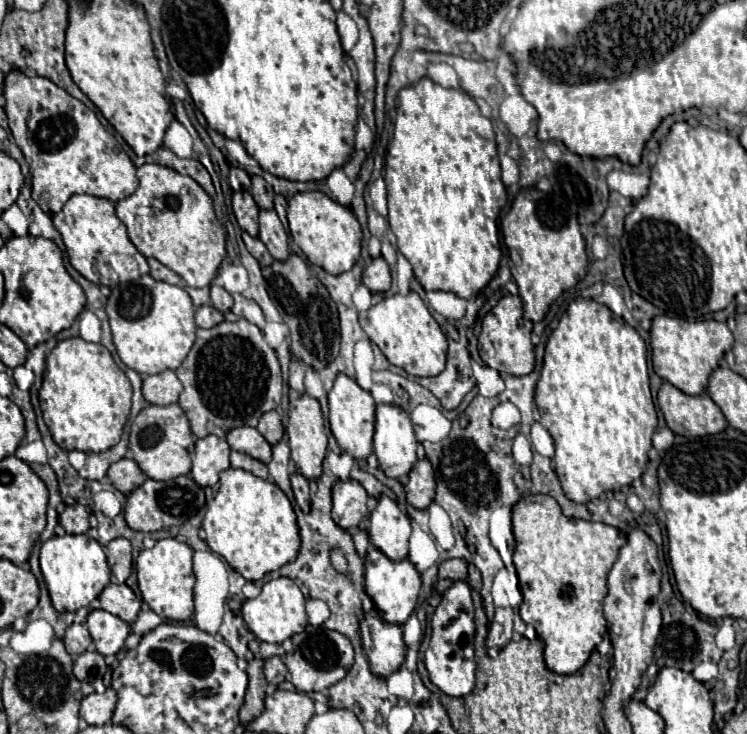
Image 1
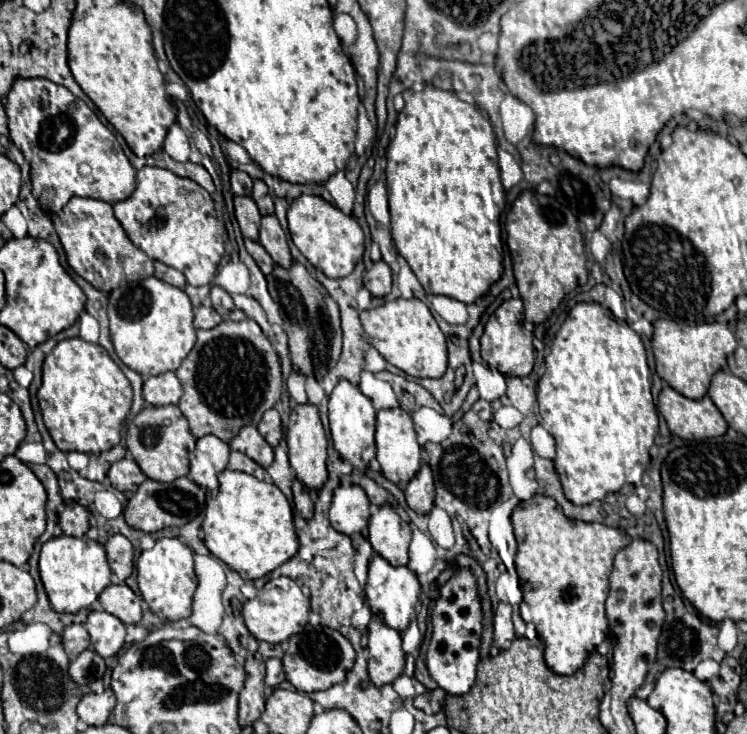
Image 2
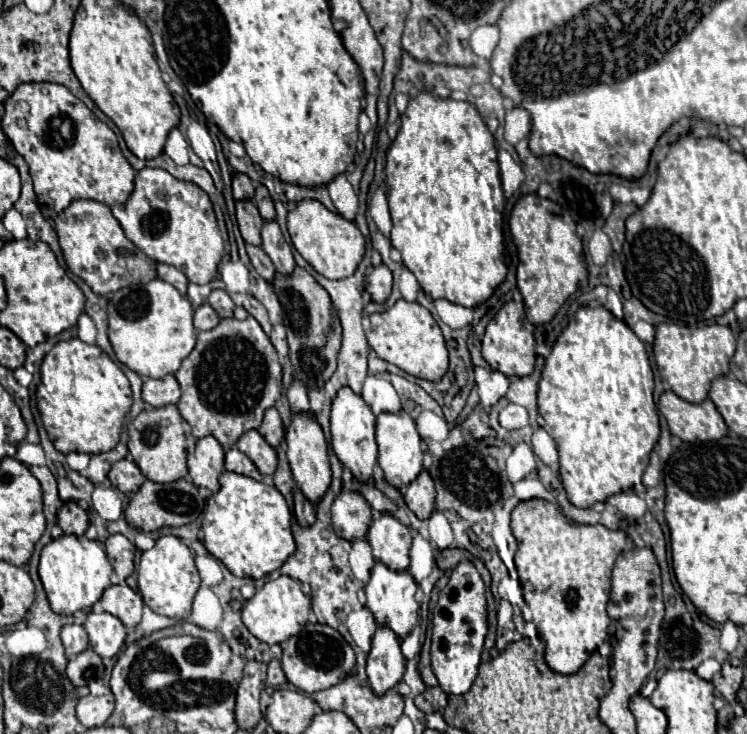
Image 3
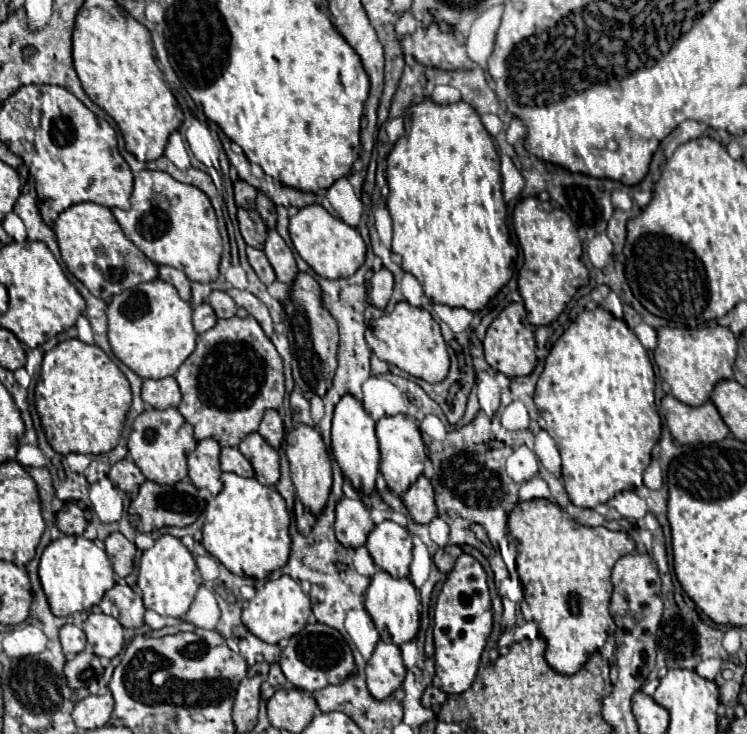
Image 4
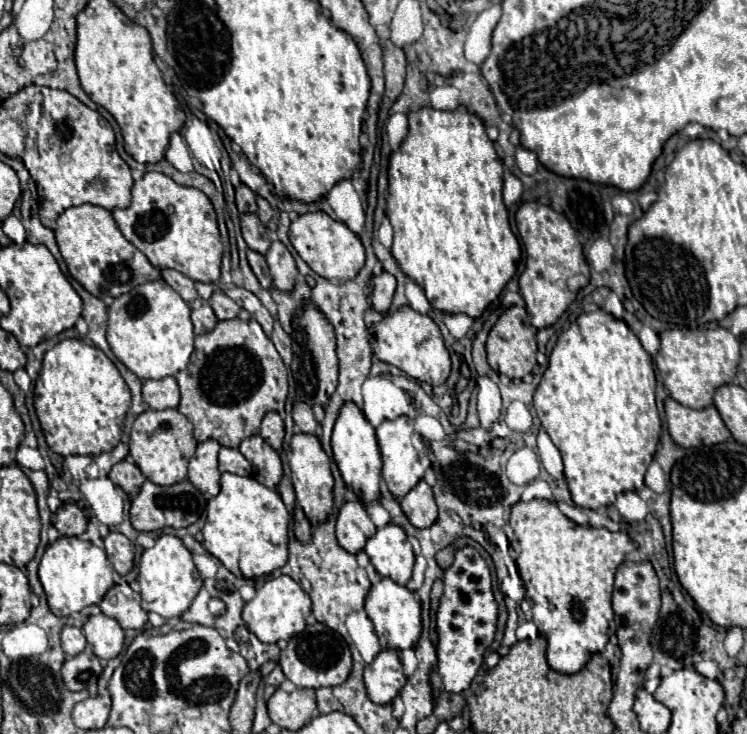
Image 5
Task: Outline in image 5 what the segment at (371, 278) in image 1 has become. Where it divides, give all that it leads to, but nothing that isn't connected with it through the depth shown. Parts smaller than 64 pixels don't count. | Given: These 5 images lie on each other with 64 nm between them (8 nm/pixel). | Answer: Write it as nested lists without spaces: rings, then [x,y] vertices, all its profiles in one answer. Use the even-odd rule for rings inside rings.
[[[382,272],[380,276],[374,276],[372,278],[372,294],[370,294],[372,308],[380,314],[386,314],[390,308],[394,290],[396,290],[396,280],[392,274]]]

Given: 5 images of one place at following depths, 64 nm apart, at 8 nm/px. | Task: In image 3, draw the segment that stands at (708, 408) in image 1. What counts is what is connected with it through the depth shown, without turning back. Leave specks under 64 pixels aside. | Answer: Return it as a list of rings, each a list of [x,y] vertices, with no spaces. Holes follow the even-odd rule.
[[[664,392],[658,402],[660,414],[666,418],[670,432],[684,442],[710,442],[728,434],[728,426],[712,400],[690,404],[674,392]]]

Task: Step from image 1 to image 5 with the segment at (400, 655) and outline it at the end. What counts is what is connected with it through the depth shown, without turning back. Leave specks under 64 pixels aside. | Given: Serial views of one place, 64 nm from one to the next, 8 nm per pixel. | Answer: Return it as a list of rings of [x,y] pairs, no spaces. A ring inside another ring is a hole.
[[[380,652],[372,664],[364,670],[364,682],[368,698],[374,704],[390,704],[406,684],[402,674],[402,662],[396,652]]]

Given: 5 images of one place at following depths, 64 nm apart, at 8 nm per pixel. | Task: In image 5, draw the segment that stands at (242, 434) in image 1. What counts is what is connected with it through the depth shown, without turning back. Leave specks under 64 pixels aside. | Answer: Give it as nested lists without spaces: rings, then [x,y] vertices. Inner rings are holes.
[[[250,436],[240,444],[240,452],[244,458],[252,464],[254,478],[268,486],[270,490],[278,488],[278,482],[282,480],[282,460],[280,454],[270,448],[260,436]]]

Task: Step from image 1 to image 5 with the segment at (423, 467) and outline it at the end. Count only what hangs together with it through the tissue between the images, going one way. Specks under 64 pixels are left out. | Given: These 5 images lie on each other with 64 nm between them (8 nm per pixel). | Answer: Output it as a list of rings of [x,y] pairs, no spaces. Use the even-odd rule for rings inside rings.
[[[420,480],[420,484],[402,498],[400,506],[408,522],[418,530],[430,528],[438,518],[438,508],[432,496],[432,488],[424,480]]]

